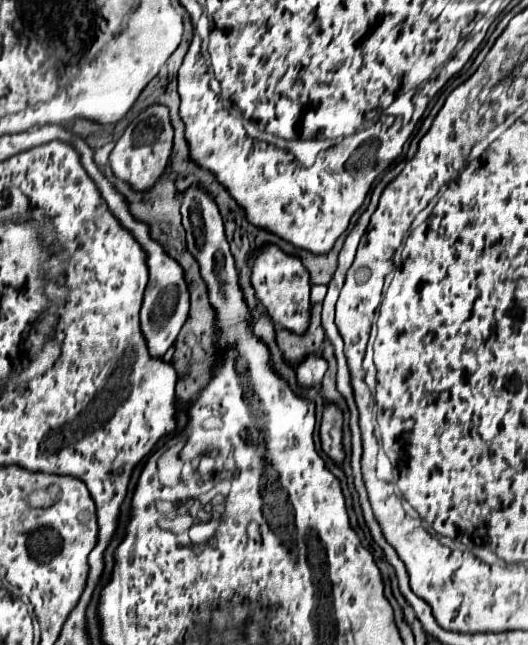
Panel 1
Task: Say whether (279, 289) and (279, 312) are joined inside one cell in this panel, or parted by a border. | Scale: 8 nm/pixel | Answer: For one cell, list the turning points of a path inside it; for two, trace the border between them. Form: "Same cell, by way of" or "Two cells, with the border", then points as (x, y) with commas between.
Same cell, by way of (286, 300)

